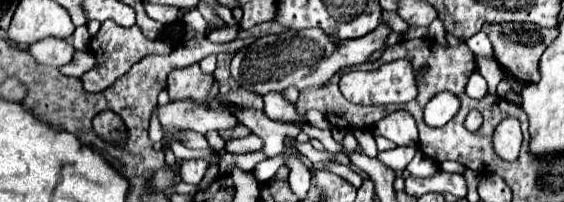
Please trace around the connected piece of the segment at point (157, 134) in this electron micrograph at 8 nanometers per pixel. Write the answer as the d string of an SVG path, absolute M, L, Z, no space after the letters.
M156 108L152 112L151 130L148 131L148 135L149 135L149 138L151 138L151 141L153 141L153 143L161 141L164 136L162 126L158 119L158 111Z

